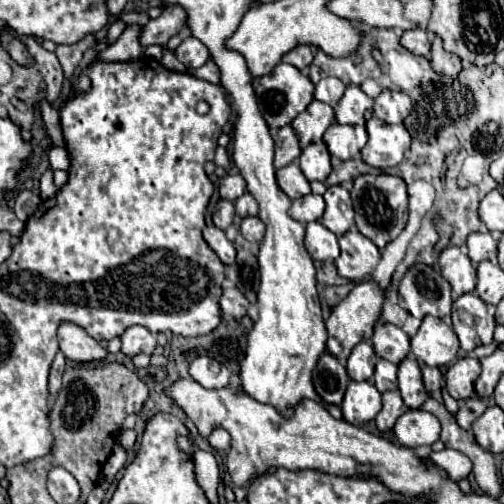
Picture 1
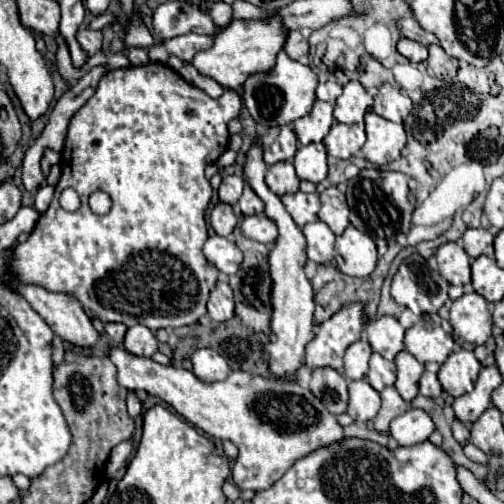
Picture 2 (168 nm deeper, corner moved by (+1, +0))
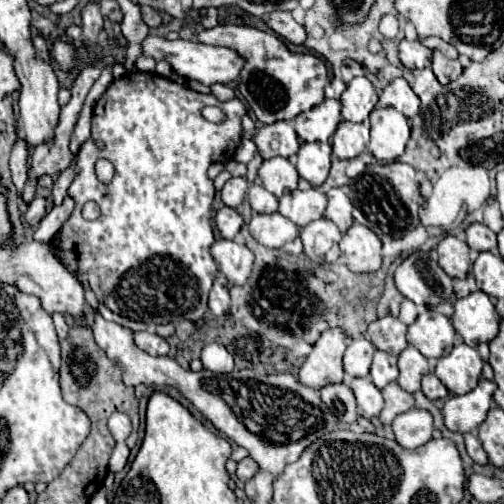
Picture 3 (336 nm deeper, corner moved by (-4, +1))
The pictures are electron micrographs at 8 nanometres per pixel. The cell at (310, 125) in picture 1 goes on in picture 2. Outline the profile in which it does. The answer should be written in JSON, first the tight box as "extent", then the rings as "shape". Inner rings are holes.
{"extent":[293,100,333,144],"shape":[[[317,100],[307,116],[293,122],[293,130],[301,144],[311,144],[321,142],[331,130],[331,124],[333,124],[333,106],[329,102]]]}

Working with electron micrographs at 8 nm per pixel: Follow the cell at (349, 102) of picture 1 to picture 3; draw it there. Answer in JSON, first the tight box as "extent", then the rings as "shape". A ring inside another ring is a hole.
{"extent":[340,77,378,123],"shape":[[[354,77],[348,83],[346,91],[342,93],[340,101],[342,101],[342,117],[352,123],[362,123],[374,109],[378,95],[374,91],[374,85],[366,77]]]}

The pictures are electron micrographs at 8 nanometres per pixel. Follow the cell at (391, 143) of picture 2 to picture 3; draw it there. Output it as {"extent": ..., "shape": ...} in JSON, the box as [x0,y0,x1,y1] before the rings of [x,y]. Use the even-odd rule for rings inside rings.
{"extent":[368,107,410,161],"shape":[[[376,107],[370,113],[368,151],[378,161],[396,161],[410,139],[408,119],[392,107]]]}

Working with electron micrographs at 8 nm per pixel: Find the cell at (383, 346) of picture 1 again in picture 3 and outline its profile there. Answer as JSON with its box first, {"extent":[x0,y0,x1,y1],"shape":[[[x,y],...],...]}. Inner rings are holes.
{"extent":[368,315,406,355],"shape":[[[392,315],[376,319],[368,325],[368,339],[376,345],[376,349],[386,351],[390,355],[400,355],[406,349],[406,325]]]}

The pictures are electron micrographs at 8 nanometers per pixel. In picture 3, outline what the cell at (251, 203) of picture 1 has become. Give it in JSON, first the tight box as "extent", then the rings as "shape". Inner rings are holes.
{"extent":[248,185,278,213],"shape":[[[250,185],[248,203],[250,203],[254,213],[274,213],[274,211],[278,211],[278,199],[260,185]]]}

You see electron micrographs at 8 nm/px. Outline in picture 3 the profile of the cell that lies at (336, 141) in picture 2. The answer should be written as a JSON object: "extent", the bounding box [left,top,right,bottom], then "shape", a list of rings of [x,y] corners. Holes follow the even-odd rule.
{"extent":[332,115,370,159],"shape":[[[369,115],[366,121],[362,123],[350,123],[342,121],[332,135],[332,151],[338,159],[354,159],[358,157],[364,149],[370,138]]]}

